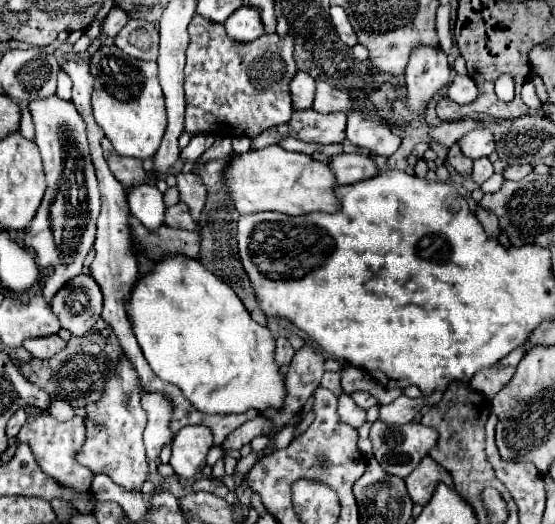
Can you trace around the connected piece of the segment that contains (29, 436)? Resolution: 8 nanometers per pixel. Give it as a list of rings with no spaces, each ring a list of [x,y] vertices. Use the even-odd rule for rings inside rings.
[[[40,415],[34,421],[26,423],[18,433],[18,441],[30,445],[38,465],[42,467],[42,471],[46,475],[56,479],[60,485],[68,485],[68,487],[78,489],[78,491],[88,491],[90,485],[92,485],[92,479],[94,479],[90,469],[86,469],[84,465],[80,465],[74,459],[74,453],[82,447],[84,439],[86,439],[86,429],[84,429],[84,419],[82,417],[74,417],[70,421],[60,423],[60,421],[56,421],[48,415]]]

